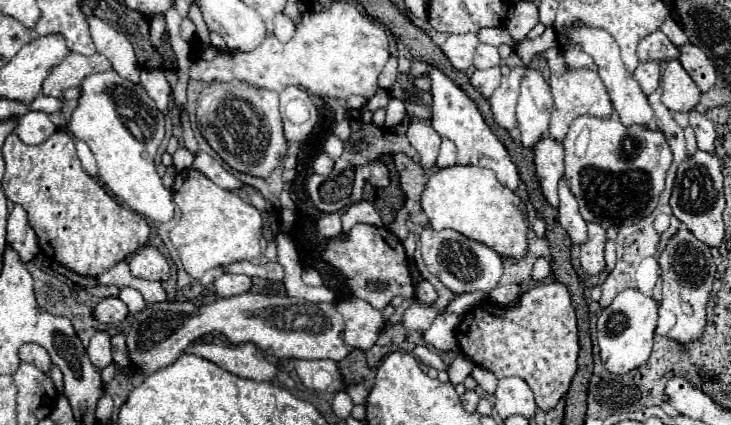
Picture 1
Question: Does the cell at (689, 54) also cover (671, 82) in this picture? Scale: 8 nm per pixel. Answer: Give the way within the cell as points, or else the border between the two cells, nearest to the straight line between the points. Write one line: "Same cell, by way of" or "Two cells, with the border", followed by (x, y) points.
Two cells, with the border (678, 59), (684, 70), (686, 70), (690, 78), (694, 80), (696, 86), (703, 93)

